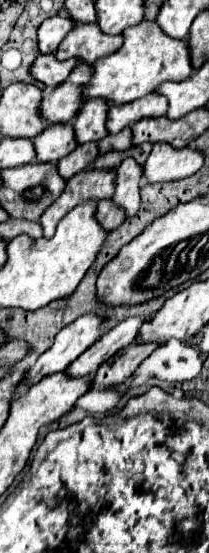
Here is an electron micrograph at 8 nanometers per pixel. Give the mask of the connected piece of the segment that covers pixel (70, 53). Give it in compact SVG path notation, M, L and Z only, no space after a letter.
M79 24L75 26L65 40L59 44L55 58L57 60L69 60L77 58L79 62L85 62L93 66L99 58L105 58L113 52L117 52L123 44L123 36L105 36L97 24Z

